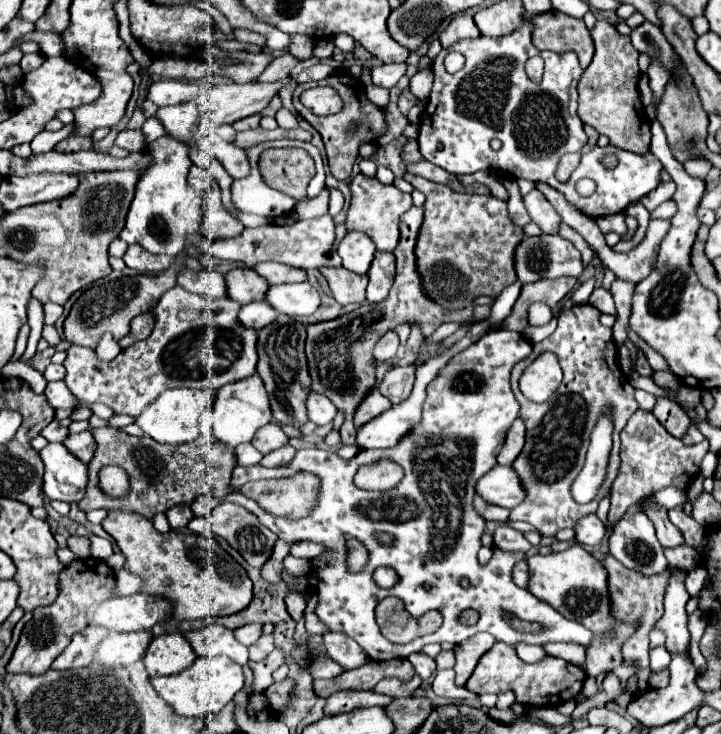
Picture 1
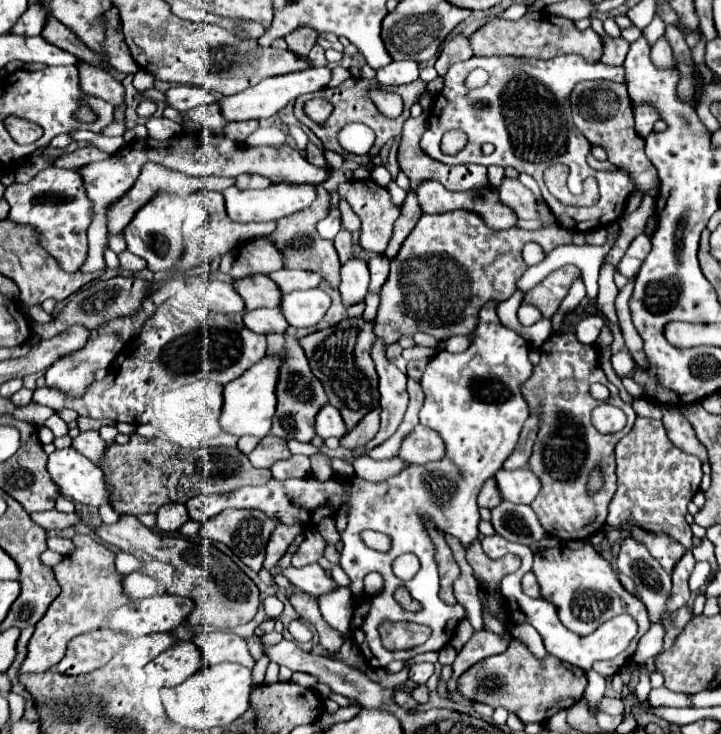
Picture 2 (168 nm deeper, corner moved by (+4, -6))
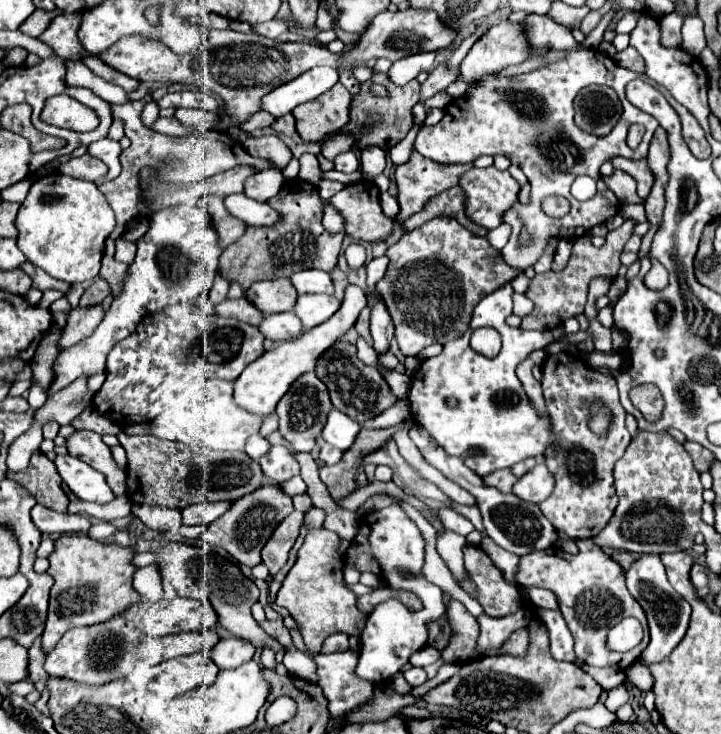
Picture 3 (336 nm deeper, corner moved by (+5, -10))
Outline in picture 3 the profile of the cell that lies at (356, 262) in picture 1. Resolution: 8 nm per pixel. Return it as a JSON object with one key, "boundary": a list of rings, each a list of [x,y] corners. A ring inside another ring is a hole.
{"boundary":[[[349,285],[345,289],[345,297],[343,303],[339,307],[339,311],[329,317],[325,323],[321,323],[319,327],[313,327],[311,331],[305,331],[301,337],[291,339],[291,341],[283,341],[277,347],[273,347],[271,351],[265,351],[261,357],[257,357],[251,365],[245,367],[245,371],[235,379],[233,387],[233,397],[235,403],[245,409],[251,415],[271,415],[275,413],[275,407],[279,403],[279,399],[287,393],[291,381],[295,381],[299,375],[303,375],[305,371],[313,371],[315,369],[315,359],[327,349],[331,347],[331,343],[335,343],[349,327],[353,327],[357,315],[361,313],[361,309],[367,305],[365,301],[365,291],[357,285]]]}

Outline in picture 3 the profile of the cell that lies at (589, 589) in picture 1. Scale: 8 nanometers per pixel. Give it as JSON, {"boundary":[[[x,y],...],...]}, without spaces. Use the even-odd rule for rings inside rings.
{"boundary":[[[579,539],[577,547],[579,547],[577,555],[569,555],[561,547],[549,547],[545,551],[533,551],[529,555],[523,555],[517,579],[523,587],[543,587],[555,593],[559,601],[559,611],[563,613],[567,627],[575,637],[575,653],[579,659],[583,659],[587,665],[593,667],[627,669],[639,659],[639,655],[647,647],[645,613],[641,611],[641,605],[627,591],[623,569],[619,567],[619,563],[615,563],[609,555],[605,555],[593,543],[593,539]],[[623,617],[641,619],[641,625],[645,629],[645,639],[641,645],[637,645],[637,651],[633,653],[611,653],[605,647],[605,637],[611,625],[619,623],[619,619]]]}

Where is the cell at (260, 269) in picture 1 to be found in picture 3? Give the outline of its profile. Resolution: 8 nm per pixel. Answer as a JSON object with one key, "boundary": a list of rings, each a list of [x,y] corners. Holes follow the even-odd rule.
{"boundary":[[[305,269],[305,271],[297,271],[289,277],[289,281],[293,283],[293,287],[297,289],[299,295],[303,293],[333,293],[333,283],[329,273],[319,271],[319,269]]]}

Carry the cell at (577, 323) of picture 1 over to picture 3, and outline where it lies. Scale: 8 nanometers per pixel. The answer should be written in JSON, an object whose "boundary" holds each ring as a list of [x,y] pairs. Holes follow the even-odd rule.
{"boundary":[[[549,353],[545,363],[543,363],[543,395],[549,407],[551,415],[551,435],[555,437],[555,443],[551,443],[545,451],[545,465],[555,477],[555,489],[549,499],[545,499],[539,507],[543,515],[551,521],[551,525],[557,531],[563,531],[571,539],[585,539],[585,537],[595,537],[605,523],[613,517],[613,511],[617,507],[617,495],[615,495],[615,485],[613,485],[613,465],[615,461],[623,455],[627,443],[631,441],[631,435],[625,427],[625,409],[619,403],[619,391],[617,383],[613,377],[601,375],[595,369],[591,369],[579,355],[571,353]],[[595,401],[601,401],[609,411],[611,411],[611,425],[603,435],[597,435],[589,429],[591,421],[591,405]]]}

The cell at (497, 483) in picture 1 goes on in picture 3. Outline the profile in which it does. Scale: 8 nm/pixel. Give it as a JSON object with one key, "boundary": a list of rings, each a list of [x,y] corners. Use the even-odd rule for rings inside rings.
{"boundary":[[[537,463],[535,469],[531,469],[521,479],[517,479],[517,483],[513,485],[513,493],[519,499],[531,501],[531,503],[541,503],[551,495],[553,485],[555,485],[555,479],[547,471],[545,463]]]}

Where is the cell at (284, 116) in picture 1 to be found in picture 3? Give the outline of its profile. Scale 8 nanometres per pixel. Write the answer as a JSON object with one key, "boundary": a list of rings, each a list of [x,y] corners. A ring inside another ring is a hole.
{"boundary":[[[304,153],[298,160],[300,163],[298,177],[313,185],[317,185],[321,180],[320,176],[322,173],[317,157],[311,153]]]}

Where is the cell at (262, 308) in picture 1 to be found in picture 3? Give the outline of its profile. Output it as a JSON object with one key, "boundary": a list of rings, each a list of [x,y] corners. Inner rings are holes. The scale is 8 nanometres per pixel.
{"boundary":[[[293,313],[265,315],[259,323],[259,331],[271,341],[287,341],[301,335],[301,323]]]}

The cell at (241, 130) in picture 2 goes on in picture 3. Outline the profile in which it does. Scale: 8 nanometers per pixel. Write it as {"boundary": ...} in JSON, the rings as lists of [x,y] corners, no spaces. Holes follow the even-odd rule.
{"boundary":[[[259,111],[259,113],[251,115],[247,121],[243,121],[243,123],[239,125],[239,129],[241,129],[241,131],[245,131],[245,133],[253,133],[255,129],[269,127],[273,121],[275,121],[275,119],[271,119],[271,115],[267,115],[265,111]]]}

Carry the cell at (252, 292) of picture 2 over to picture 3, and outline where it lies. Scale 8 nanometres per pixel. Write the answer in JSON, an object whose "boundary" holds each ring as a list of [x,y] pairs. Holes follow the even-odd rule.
{"boundary":[[[271,279],[271,281],[257,281],[247,291],[245,297],[261,311],[261,313],[275,313],[267,309],[279,311],[293,311],[297,291],[291,287],[289,279]]]}

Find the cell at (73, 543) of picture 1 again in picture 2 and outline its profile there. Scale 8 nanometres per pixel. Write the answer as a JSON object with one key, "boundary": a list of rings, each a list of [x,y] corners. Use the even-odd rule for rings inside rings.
{"boundary":[[[48,537],[46,545],[48,545],[48,549],[52,549],[52,551],[56,551],[60,555],[68,555],[74,549],[72,541],[66,539],[66,537]]]}

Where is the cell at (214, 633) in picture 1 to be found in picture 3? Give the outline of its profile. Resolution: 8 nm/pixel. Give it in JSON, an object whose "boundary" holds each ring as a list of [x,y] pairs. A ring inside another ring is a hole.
{"boundary":[[[239,637],[219,639],[219,643],[211,649],[211,659],[219,669],[235,669],[247,663],[255,653],[255,647],[249,641]]]}

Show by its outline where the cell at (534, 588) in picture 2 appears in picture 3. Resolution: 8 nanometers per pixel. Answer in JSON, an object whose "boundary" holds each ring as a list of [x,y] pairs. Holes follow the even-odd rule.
{"boundary":[[[531,587],[529,589],[529,599],[533,605],[537,607],[547,607],[547,609],[555,609],[557,607],[557,599],[551,591],[547,589],[539,589],[539,587]]]}

